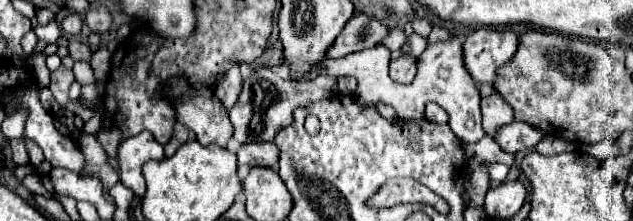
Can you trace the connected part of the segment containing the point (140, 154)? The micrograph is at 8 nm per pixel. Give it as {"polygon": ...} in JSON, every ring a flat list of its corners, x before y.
{"polygon":[[143,131,137,137,125,139,117,149,121,183,127,189,131,189,137,197,143,198,145,195,145,179,141,175,141,167,143,167,143,163,147,163,151,159,161,161,163,157,165,157,163,147,153,139,153,135,149,135,149,131]]}

